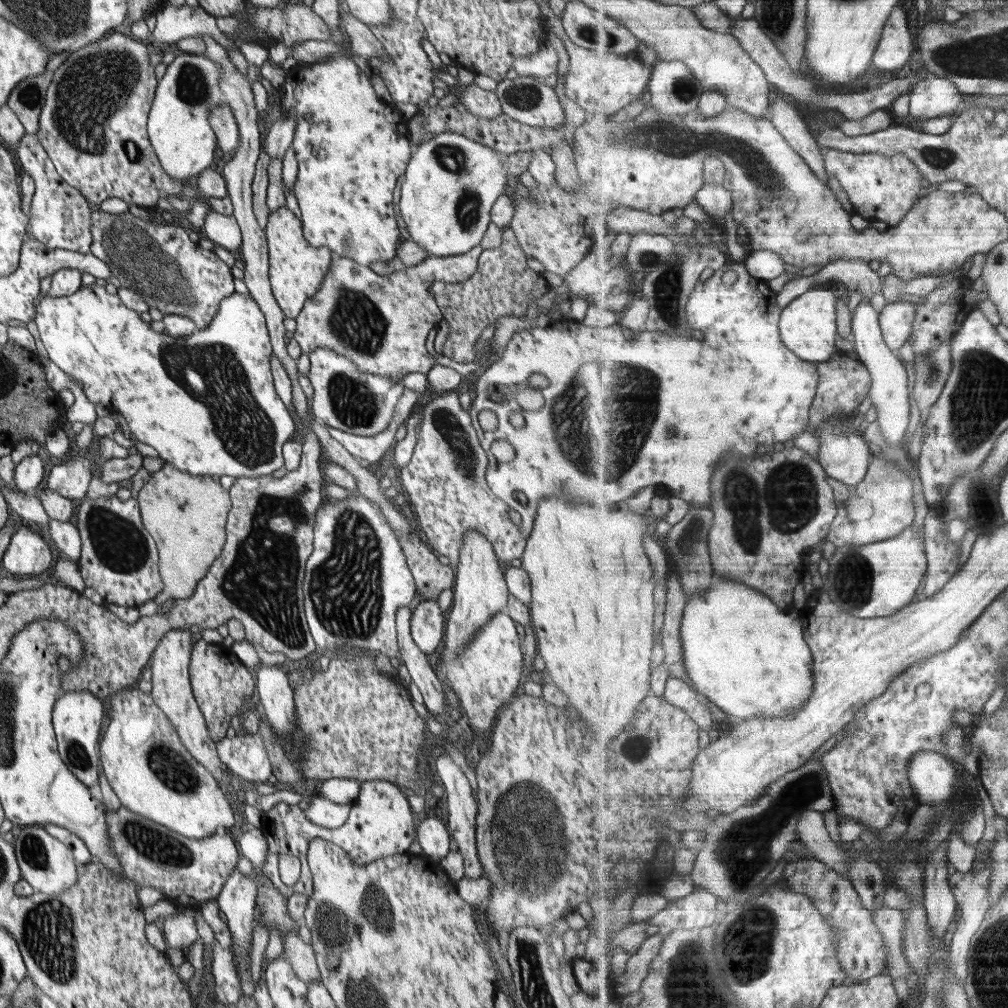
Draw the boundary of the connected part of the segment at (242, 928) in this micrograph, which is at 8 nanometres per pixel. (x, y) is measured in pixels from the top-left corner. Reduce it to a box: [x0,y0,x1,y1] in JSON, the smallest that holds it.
[216,870,257,996]

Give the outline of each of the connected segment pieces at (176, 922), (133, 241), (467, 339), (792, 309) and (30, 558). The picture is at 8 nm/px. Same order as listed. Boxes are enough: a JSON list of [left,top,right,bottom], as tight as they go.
[[163,906,199,958],[91,205,235,329],[432,226,550,364],[781,286,840,362],[1,527,52,577]]

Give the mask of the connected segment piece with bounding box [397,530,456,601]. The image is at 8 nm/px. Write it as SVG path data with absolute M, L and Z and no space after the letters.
M414 530L409 536L397 536L420 598L436 600L442 590L455 583L455 569L438 561L438 555Z

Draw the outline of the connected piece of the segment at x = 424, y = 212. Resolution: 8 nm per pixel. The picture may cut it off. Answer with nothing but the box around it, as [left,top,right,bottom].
[398,132,509,257]

